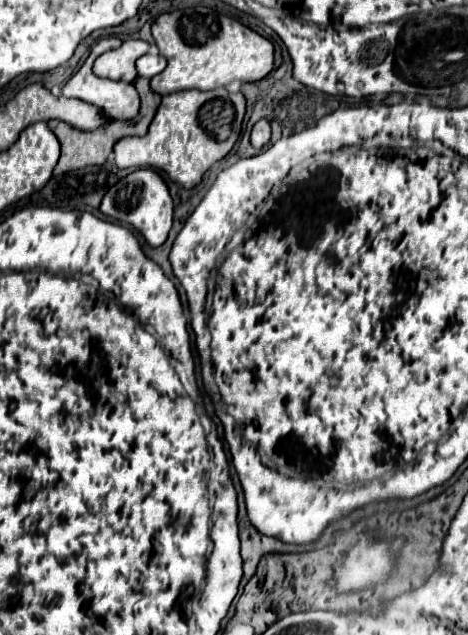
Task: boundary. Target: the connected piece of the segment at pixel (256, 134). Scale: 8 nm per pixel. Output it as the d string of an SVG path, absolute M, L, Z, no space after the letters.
M261 118L255 126L253 126L253 132L251 132L251 144L255 148L263 148L271 138L271 124L267 118Z

